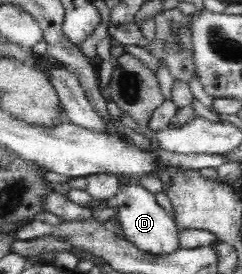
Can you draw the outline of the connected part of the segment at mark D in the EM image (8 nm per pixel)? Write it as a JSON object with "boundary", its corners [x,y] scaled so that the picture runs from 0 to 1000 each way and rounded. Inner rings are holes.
{"boundary":[[[533,653],[496,672],[463,741],[483,755],[479,796],[500,814],[512,869],[550,883],[574,909],[632,927],[678,927],[744,898],[727,799],[649,741],[640,708],[599,690],[574,661]]]}

